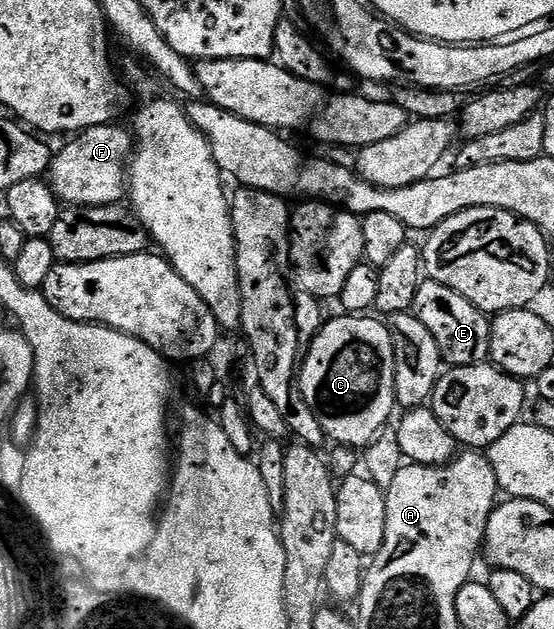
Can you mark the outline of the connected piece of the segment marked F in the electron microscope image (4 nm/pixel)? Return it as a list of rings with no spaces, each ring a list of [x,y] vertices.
[[[115,123],[103,124],[73,135],[61,152],[52,157],[52,166],[46,176],[56,197],[65,205],[85,208],[118,204],[125,199],[128,183],[128,166],[134,151],[134,136],[131,131],[116,128]]]

